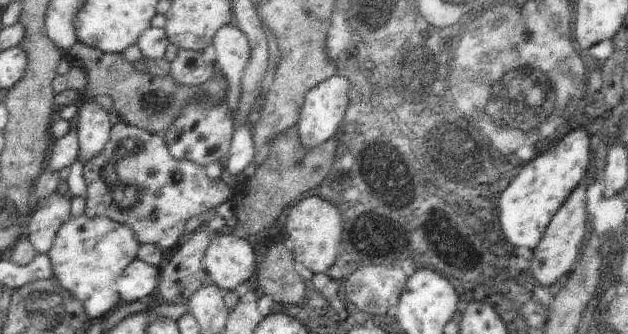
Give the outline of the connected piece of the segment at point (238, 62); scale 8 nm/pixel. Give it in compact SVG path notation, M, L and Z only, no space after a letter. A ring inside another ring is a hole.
M227 24L217 30L213 38L213 48L215 48L215 65L229 82L229 94L237 94L239 90L239 100L243 85L241 84L244 70L251 58L251 46L247 36L237 27Z

